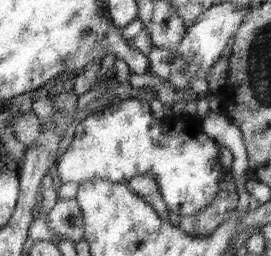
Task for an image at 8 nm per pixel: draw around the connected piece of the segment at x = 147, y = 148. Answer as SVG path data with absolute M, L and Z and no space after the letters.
M126 98L111 103L102 112L94 112L76 127L70 146L56 165L62 182L78 185L103 180L127 184L136 176L151 176L170 211L192 215L206 208L226 179L226 169L218 163L218 145L200 127L197 115L186 113L156 119L149 103Z

